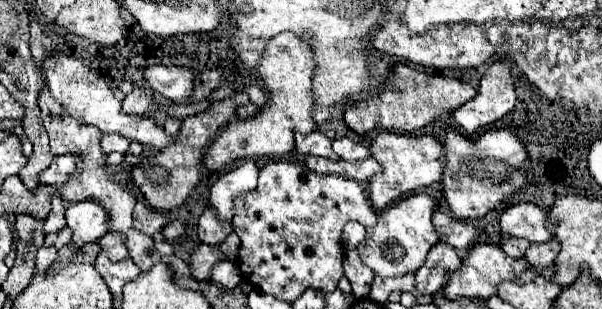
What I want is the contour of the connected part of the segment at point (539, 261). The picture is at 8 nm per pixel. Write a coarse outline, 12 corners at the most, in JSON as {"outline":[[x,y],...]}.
{"outline":[[555,238],[532,243],[525,260],[541,272],[553,264],[561,246]]}

